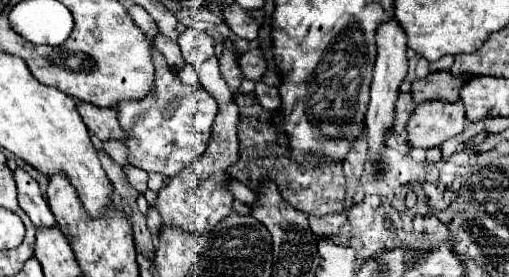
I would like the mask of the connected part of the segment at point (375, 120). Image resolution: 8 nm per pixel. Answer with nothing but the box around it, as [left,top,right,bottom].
[365,18,407,158]

